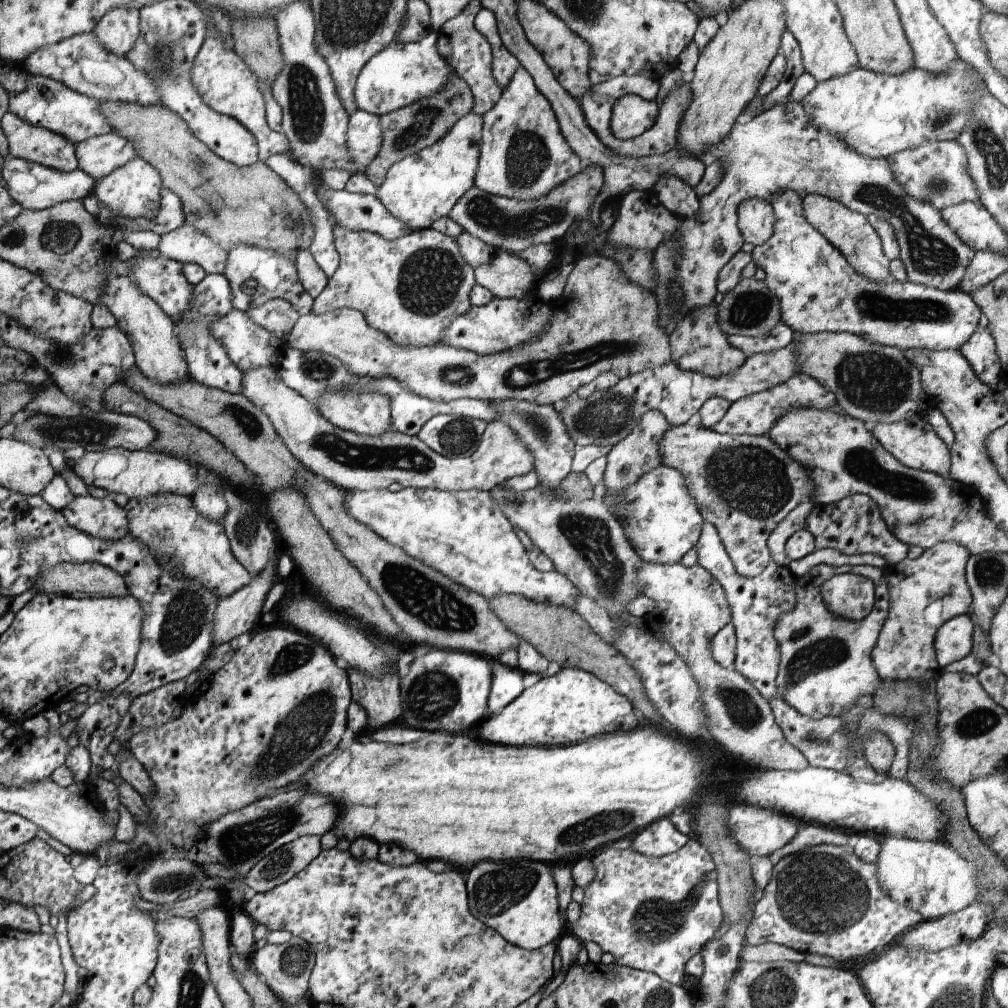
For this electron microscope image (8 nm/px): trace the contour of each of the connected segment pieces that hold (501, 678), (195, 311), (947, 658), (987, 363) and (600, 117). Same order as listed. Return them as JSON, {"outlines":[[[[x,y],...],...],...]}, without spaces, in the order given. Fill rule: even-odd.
{"outlines":[[[[499,660],[493,663],[493,667],[495,668],[495,680],[491,688],[492,695],[489,707],[491,708],[491,714],[497,715],[508,704],[518,699],[525,688],[522,686],[521,670],[512,670]]],[[[216,273],[207,275],[202,283],[193,285],[193,287],[191,309],[176,324],[176,333],[180,336],[181,344],[186,352],[190,380],[205,387],[214,387],[232,394],[242,393],[244,372],[227,355],[223,344],[215,339],[210,328],[212,322],[215,322],[218,317],[228,314],[234,307],[231,303],[230,281],[223,274]]],[[[956,615],[940,627],[935,636],[936,658],[940,668],[971,653],[974,627],[971,615]]],[[[982,318],[975,333],[959,348],[959,352],[966,357],[972,370],[984,384],[994,387],[1001,382],[1001,360],[996,352],[994,337],[987,329],[986,318]]],[[[620,75],[606,82],[594,84],[588,96],[580,100],[589,127],[610,149],[615,149],[620,141],[607,128],[611,120],[614,103],[621,97],[634,93],[647,101],[656,100],[659,93],[659,81],[644,75]]]]}

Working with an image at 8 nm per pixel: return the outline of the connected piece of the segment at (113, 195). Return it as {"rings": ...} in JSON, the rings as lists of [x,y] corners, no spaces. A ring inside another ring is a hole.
{"rings":[[[134,157],[128,164],[124,164],[123,167],[117,168],[110,175],[99,180],[94,194],[98,202],[108,206],[117,217],[151,219],[157,215],[159,204],[162,202],[162,188],[159,169],[142,157]]]}

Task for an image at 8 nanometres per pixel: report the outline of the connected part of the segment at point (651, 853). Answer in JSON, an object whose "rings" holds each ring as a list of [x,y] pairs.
{"rings":[[[664,817],[638,831],[630,848],[649,857],[661,857],[682,848],[688,839],[674,827],[669,817]]]}

